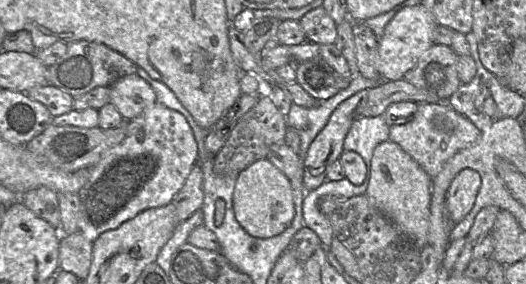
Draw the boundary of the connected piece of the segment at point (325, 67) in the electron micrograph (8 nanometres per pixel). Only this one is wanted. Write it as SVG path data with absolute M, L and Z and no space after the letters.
M321 55L294 64L296 82L317 100L331 98L350 85L351 78L337 73Z

